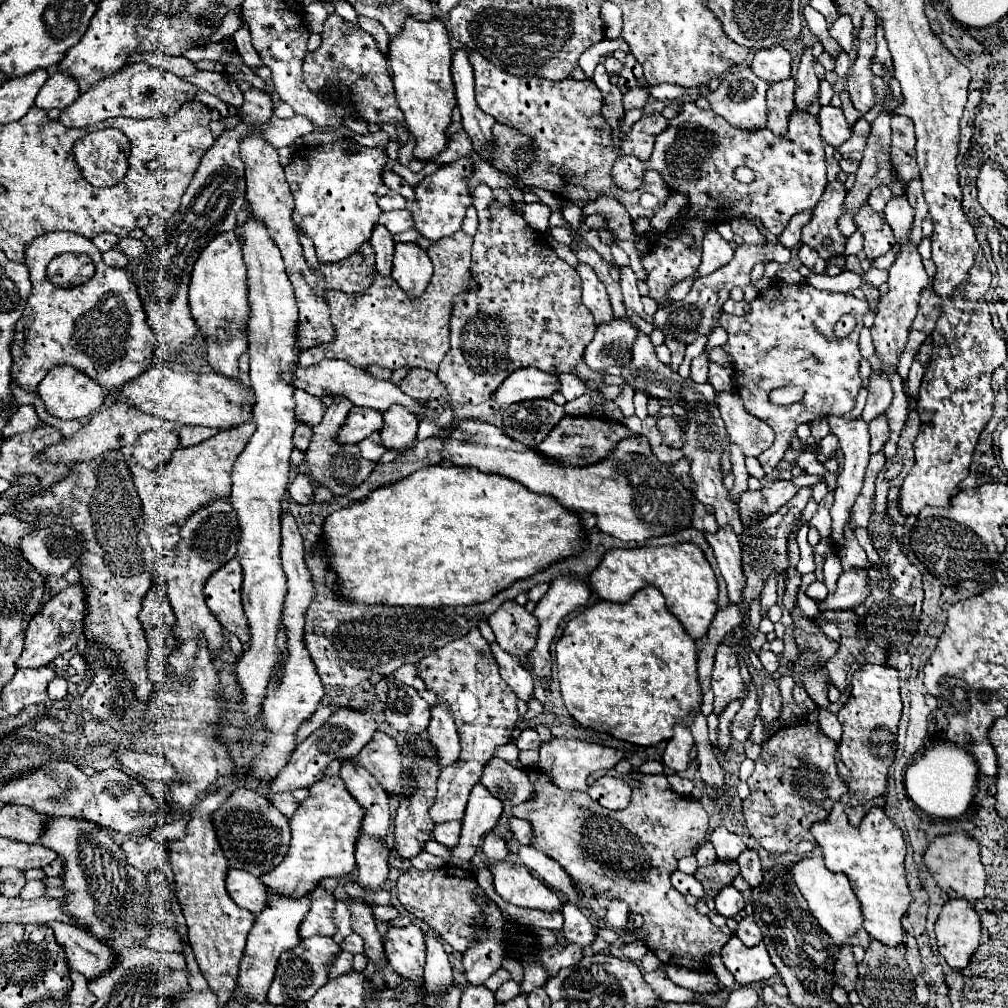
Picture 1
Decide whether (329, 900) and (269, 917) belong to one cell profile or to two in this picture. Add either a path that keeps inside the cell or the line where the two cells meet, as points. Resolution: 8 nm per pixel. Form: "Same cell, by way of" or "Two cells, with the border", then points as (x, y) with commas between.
Two cells, with the border (302, 940), (300, 936), (300, 926), (303, 922), (303, 919), (305, 919), (306, 914), (309, 913), (309, 909), (311, 908), (312, 892)

